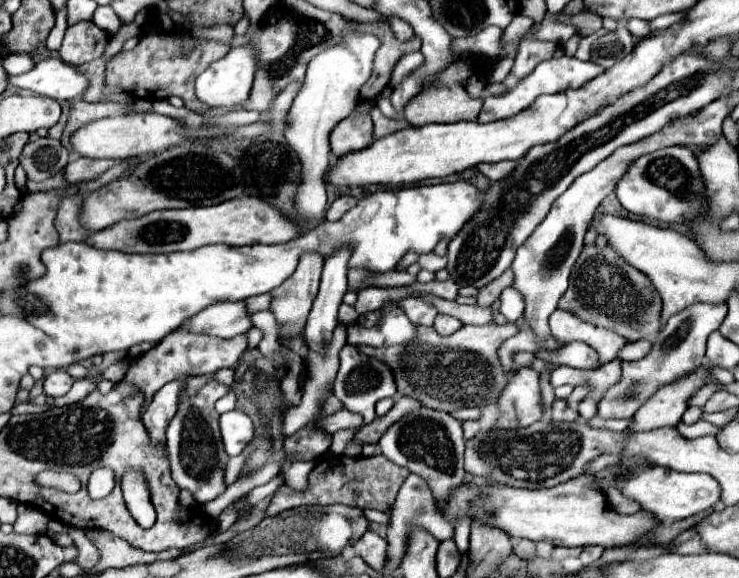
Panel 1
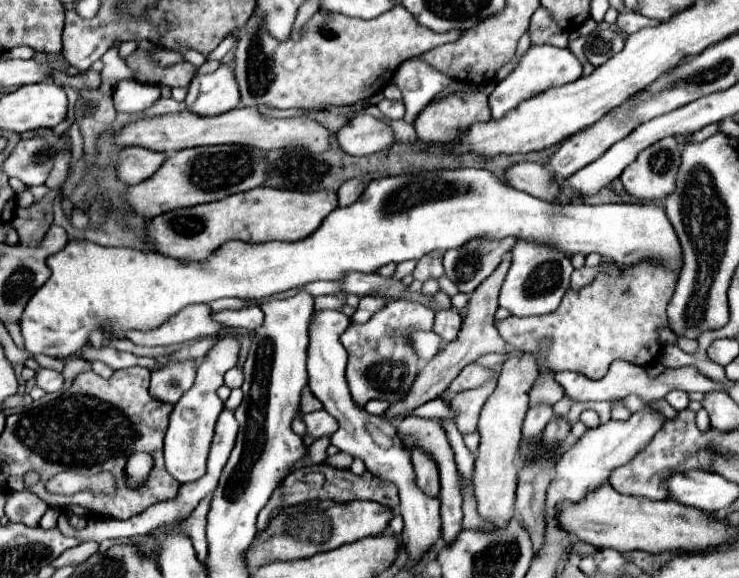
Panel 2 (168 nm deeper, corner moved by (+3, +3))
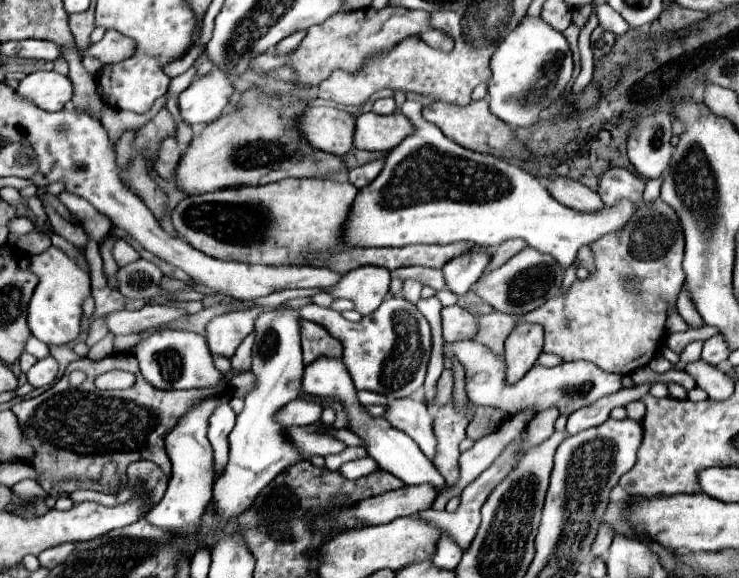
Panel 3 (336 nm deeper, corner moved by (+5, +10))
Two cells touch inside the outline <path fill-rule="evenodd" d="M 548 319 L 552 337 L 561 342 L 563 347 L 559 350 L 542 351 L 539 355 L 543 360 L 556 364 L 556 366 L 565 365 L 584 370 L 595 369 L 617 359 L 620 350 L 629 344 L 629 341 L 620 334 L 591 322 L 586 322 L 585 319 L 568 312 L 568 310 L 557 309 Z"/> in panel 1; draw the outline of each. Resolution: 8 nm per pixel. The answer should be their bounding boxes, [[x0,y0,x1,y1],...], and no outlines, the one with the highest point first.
[[548,309,629,366],[540,341,599,369]]

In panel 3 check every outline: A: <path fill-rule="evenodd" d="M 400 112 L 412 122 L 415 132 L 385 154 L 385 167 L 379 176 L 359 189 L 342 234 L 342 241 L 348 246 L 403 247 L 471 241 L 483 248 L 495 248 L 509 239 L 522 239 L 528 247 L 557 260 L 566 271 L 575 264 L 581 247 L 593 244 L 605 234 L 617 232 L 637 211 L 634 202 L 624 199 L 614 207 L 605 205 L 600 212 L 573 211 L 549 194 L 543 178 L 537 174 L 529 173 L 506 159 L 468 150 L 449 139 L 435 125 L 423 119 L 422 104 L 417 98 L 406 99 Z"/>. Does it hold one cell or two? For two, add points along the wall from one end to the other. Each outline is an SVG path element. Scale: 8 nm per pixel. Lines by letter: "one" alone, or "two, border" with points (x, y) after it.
A: one

